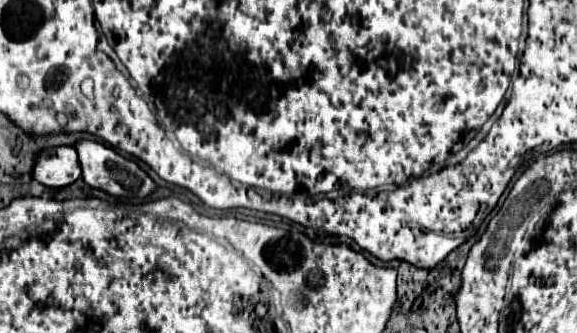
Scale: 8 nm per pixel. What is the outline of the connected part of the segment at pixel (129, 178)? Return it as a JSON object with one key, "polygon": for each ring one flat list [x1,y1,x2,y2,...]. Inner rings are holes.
{"polygon":[[78,140,74,144,74,148,76,148,78,156,80,156,82,178,92,188,104,190,110,196,124,198,124,200,142,200,142,198,146,198,156,188,152,178,134,160,128,160,128,158,120,156,114,148,110,148,110,146,102,144,102,142,96,142,96,140]]}

